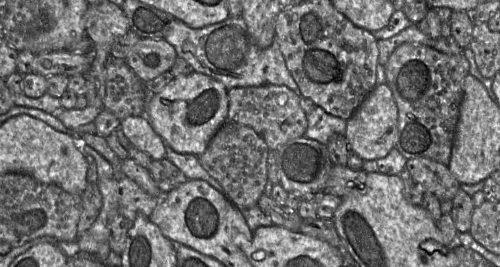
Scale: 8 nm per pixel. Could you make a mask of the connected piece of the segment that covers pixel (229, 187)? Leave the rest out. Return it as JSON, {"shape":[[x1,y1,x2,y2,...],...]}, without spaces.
{"shape":[[227,120,200,155,202,167,223,188,224,195,241,211,257,206,268,184,268,155,271,150,261,136,248,126]]}

